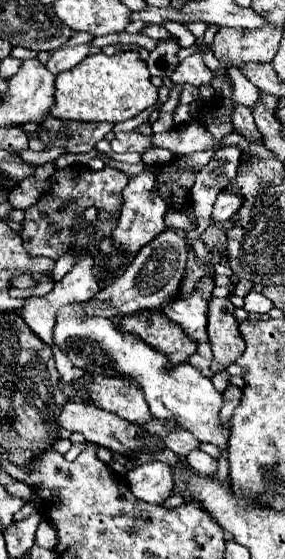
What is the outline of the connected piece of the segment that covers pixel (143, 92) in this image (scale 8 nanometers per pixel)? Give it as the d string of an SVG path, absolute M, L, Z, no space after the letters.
M126 50L112 56L98 52L86 56L72 70L60 72L56 76L54 108L50 108L50 114L62 120L122 122L150 108L156 100L158 90L152 86L146 62L136 50Z

